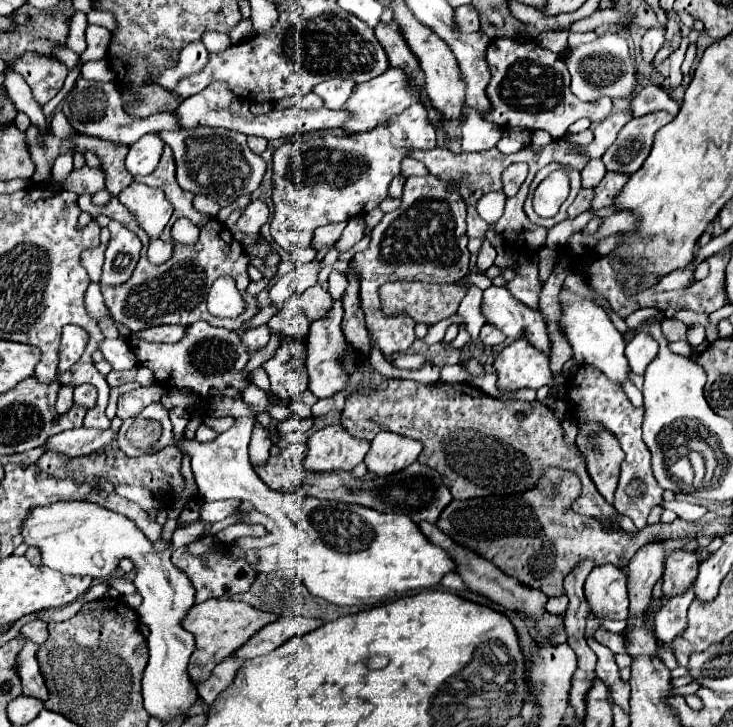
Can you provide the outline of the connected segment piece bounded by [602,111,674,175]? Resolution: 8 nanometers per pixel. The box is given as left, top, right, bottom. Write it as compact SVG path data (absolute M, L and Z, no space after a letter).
M656 111L626 123L620 129L616 141L602 155L602 163L606 165L606 171L624 173L624 175L636 173L652 149L654 133L672 119L674 115Z

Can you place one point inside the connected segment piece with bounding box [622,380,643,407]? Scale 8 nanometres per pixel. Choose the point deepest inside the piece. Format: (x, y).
(634, 394)

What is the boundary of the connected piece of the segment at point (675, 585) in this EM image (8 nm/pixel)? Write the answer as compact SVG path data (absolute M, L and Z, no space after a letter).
M676 549L666 559L666 569L662 575L662 597L676 597L684 593L684 589L690 589L690 585L696 579L698 569L698 555L686 553L684 549Z

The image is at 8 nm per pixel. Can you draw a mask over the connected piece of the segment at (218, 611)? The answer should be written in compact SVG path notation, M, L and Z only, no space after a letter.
M208 599L200 605L194 605L188 615L182 621L182 627L194 635L196 649L190 657L188 675L194 683L202 683L208 679L212 669L222 663L226 657L230 657L238 647L242 647L256 631L260 631L264 625L274 623L278 615L258 611L246 603L232 601L232 599Z

